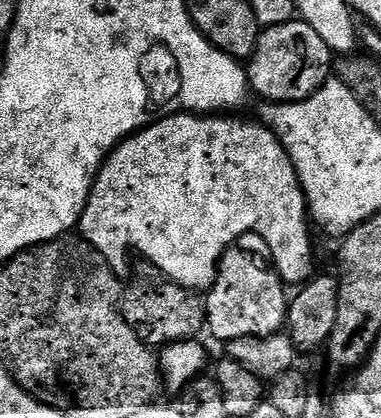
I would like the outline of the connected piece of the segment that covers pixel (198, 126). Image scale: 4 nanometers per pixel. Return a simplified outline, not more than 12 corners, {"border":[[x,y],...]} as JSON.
{"border":[[162,116],[109,153],[79,223],[208,291],[244,234],[314,277],[289,153],[237,116]]}

